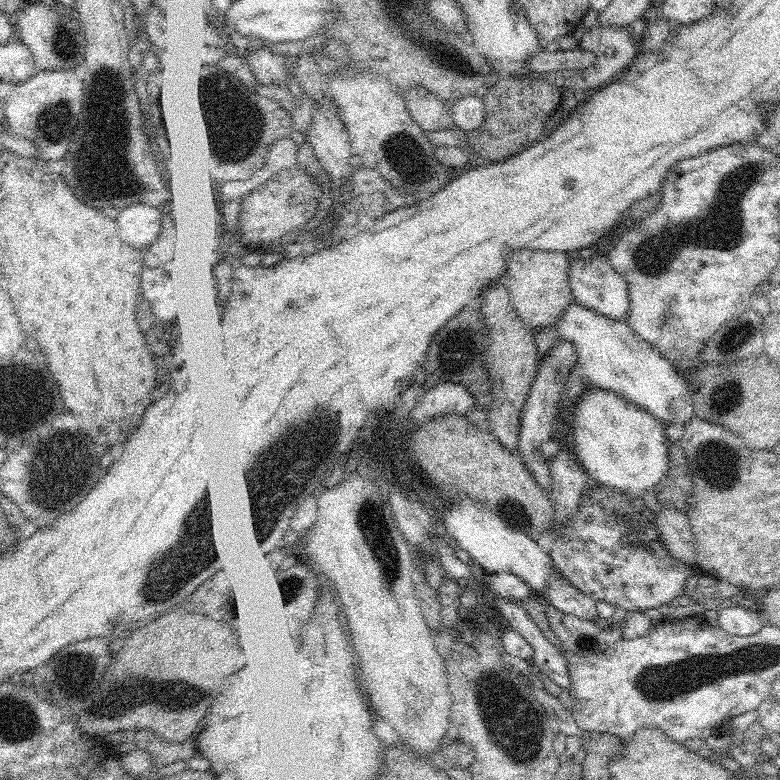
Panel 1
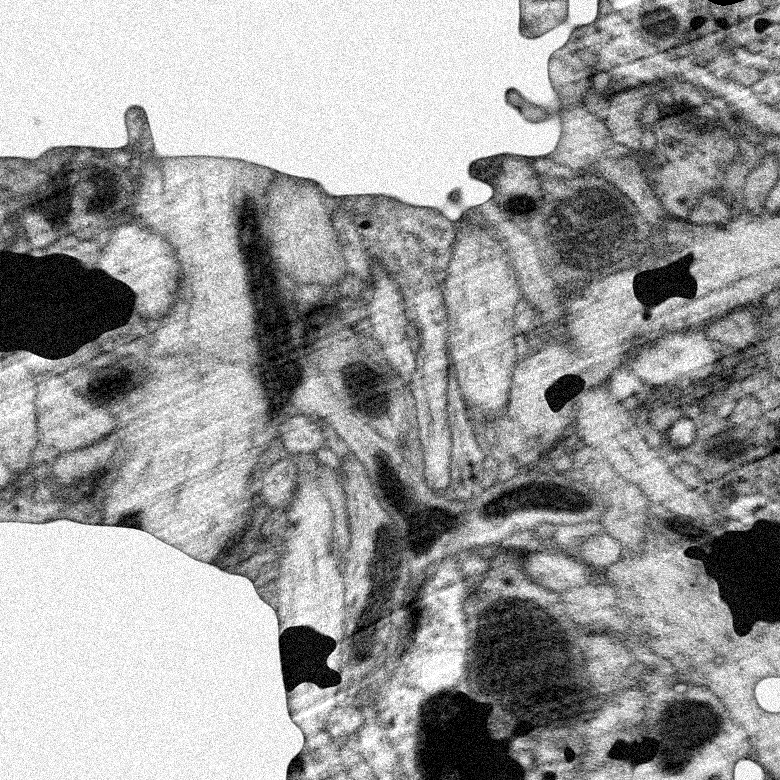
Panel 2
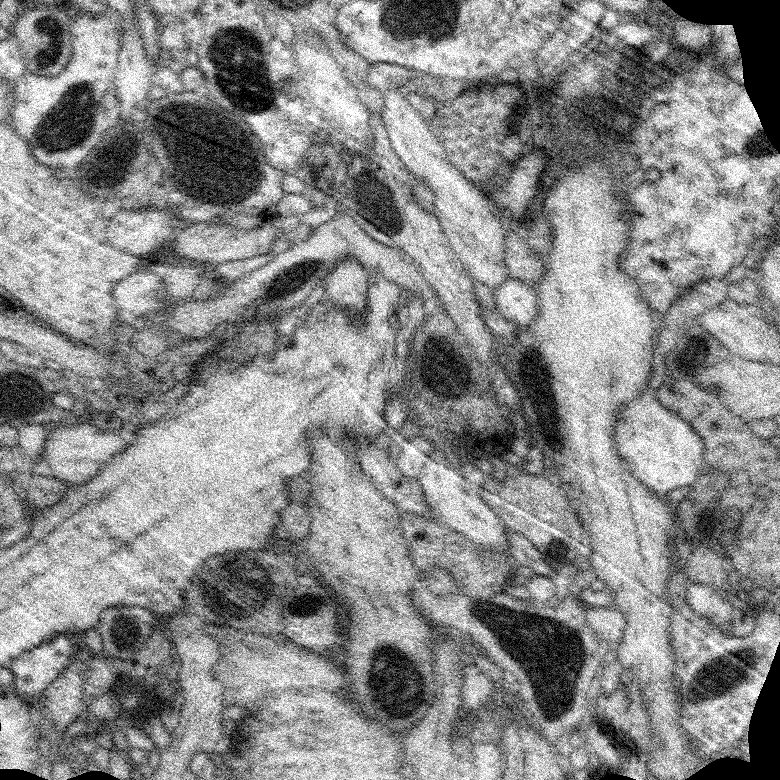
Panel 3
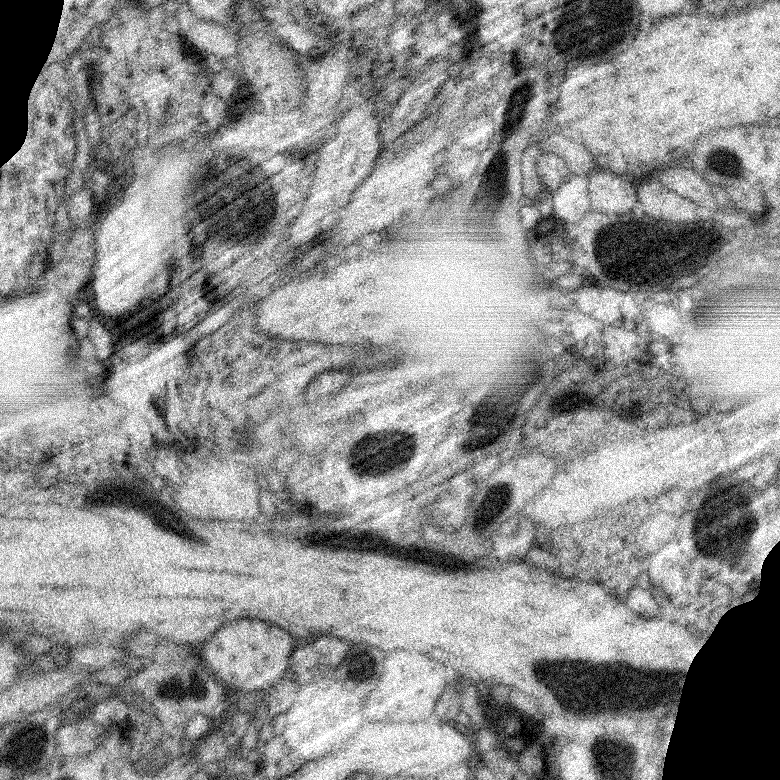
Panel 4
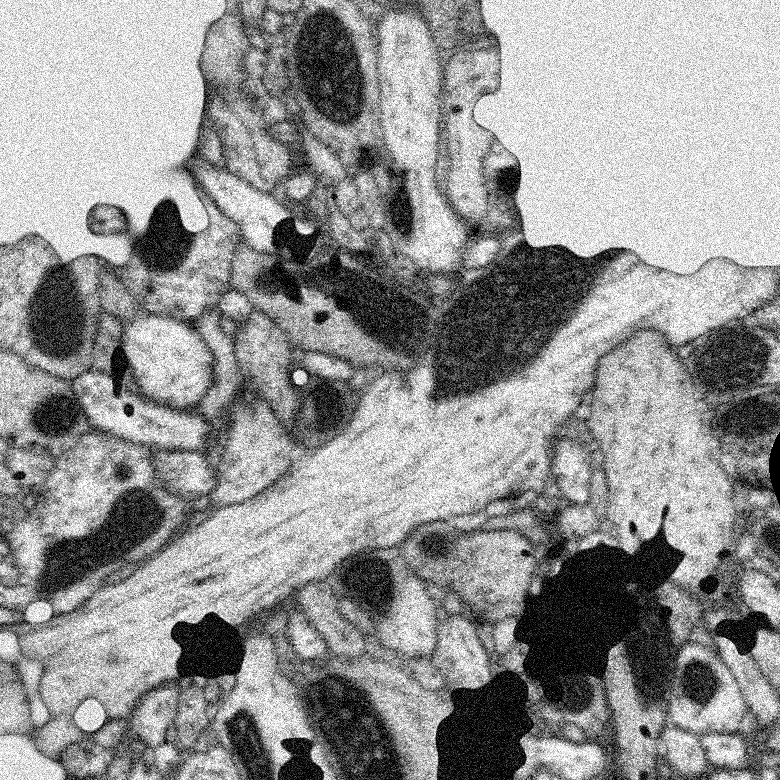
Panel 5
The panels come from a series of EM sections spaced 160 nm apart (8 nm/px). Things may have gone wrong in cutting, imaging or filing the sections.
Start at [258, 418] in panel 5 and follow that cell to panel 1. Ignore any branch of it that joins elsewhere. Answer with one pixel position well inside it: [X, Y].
[537, 278]

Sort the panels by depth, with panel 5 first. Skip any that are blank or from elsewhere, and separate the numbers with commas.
5, 1, 3, 2, 4

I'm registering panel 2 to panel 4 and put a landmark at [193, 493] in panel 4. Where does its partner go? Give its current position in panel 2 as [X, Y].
[292, 195]

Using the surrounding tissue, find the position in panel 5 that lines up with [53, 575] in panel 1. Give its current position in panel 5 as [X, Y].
[728, 274]

